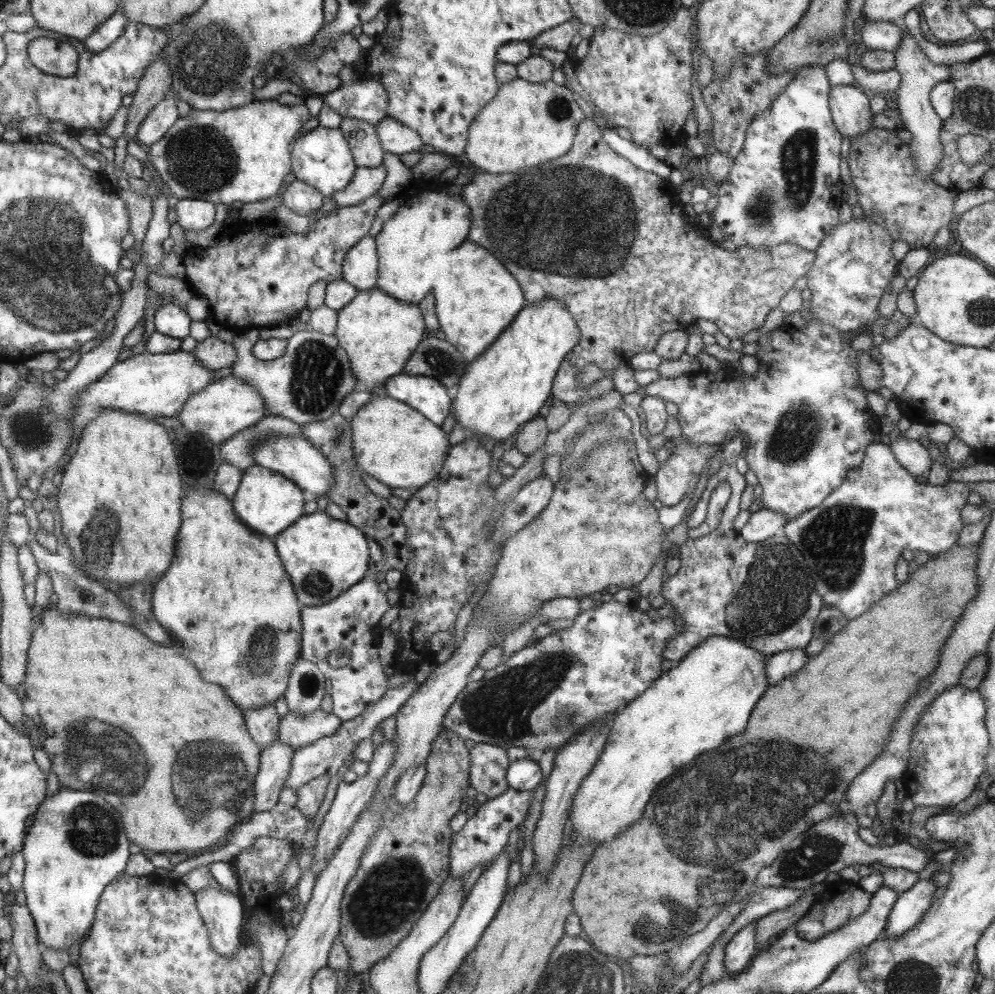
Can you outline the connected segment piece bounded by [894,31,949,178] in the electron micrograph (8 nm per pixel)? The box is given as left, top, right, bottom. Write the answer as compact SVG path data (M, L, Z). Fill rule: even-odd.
M903 31L903 38L901 38L894 56L894 70L900 75L900 84L896 91L896 109L901 117L899 129L907 130L911 134L912 139L907 144L907 148L911 152L914 165L922 175L931 178L930 172L937 167L936 164L941 160L939 129L942 126L942 120L936 115L929 102L929 93L939 82L949 79L949 67L935 66L919 50L919 46L911 38L911 34L905 31Z

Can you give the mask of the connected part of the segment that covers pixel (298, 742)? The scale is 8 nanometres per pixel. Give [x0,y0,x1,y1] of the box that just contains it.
[279,710,342,750]

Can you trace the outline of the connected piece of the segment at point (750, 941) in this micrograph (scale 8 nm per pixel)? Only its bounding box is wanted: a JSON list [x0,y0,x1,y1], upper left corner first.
[723,922,757,977]

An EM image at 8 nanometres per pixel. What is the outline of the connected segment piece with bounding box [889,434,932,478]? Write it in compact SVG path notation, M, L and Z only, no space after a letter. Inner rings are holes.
M893 435L889 447L896 454L897 460L913 476L924 478L932 468L932 460L928 449L917 443L914 439L901 439Z

